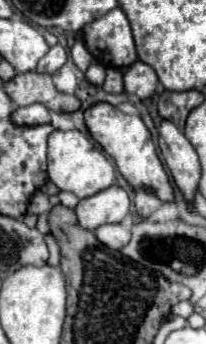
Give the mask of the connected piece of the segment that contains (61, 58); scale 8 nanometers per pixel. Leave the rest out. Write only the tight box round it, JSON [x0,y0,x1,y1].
[36,45,66,73]

